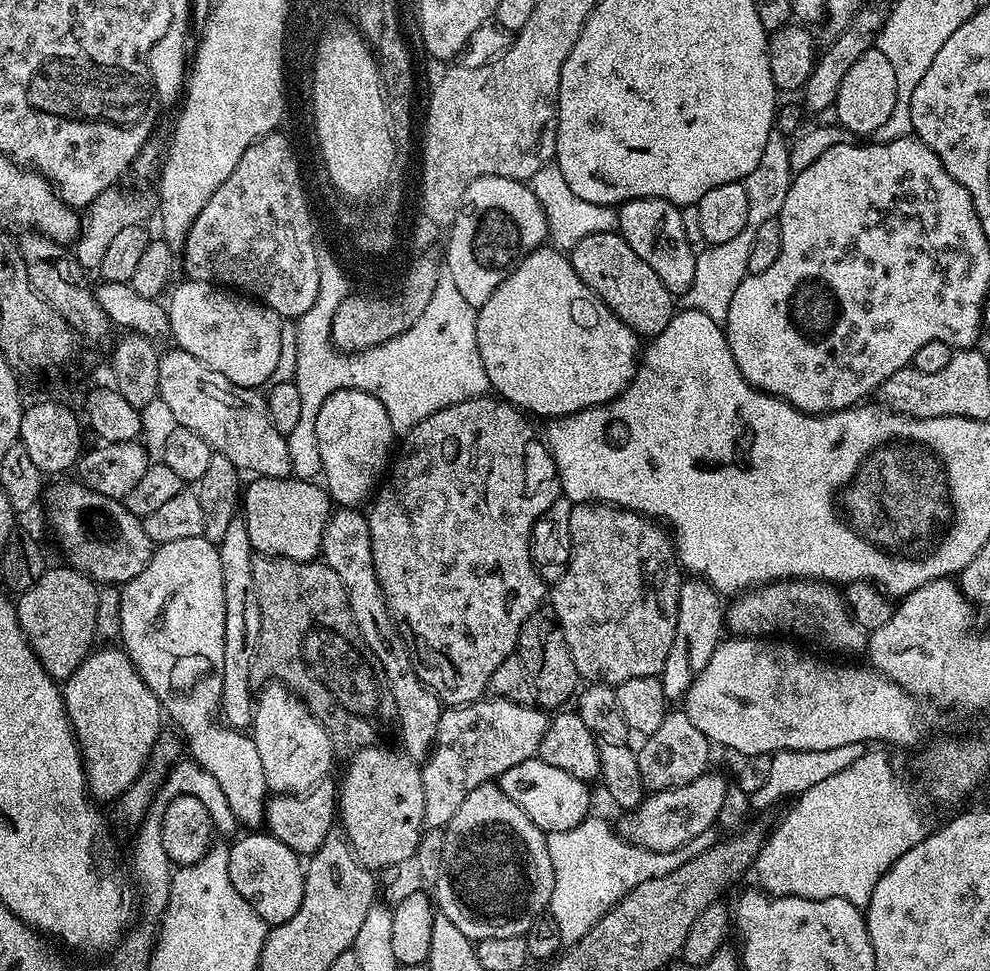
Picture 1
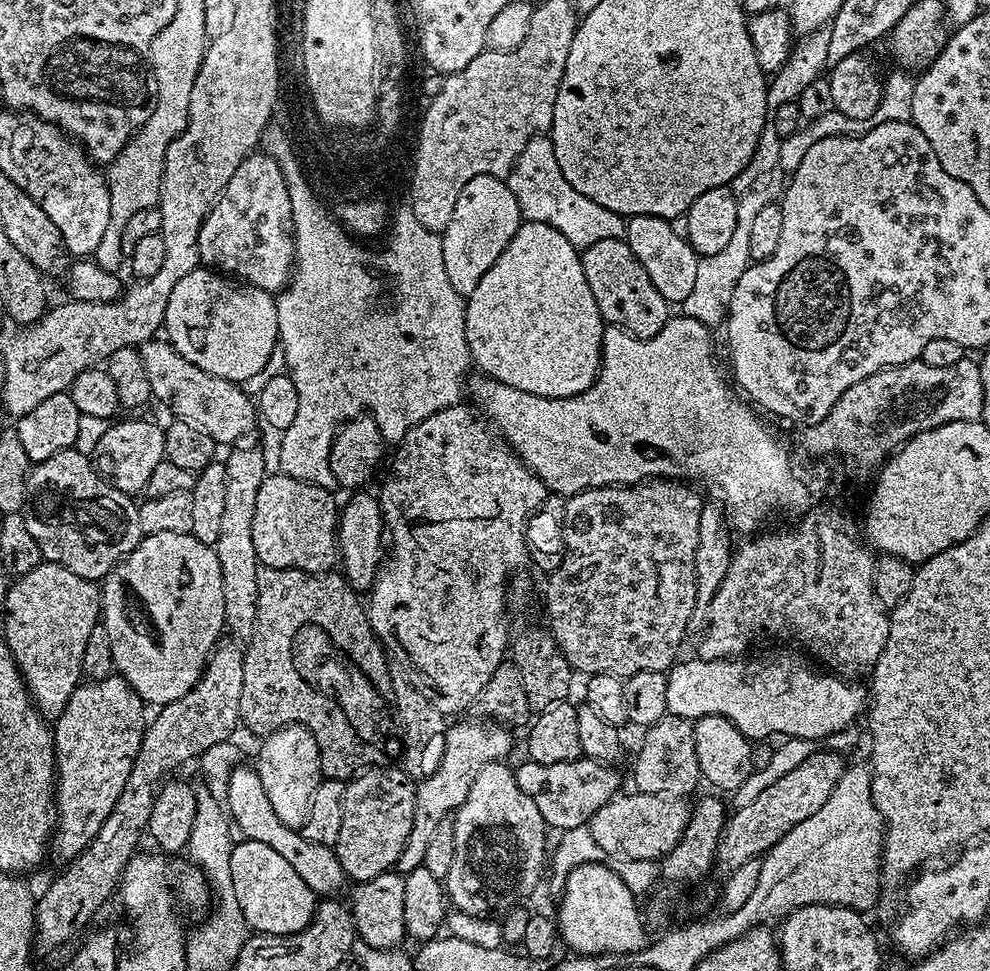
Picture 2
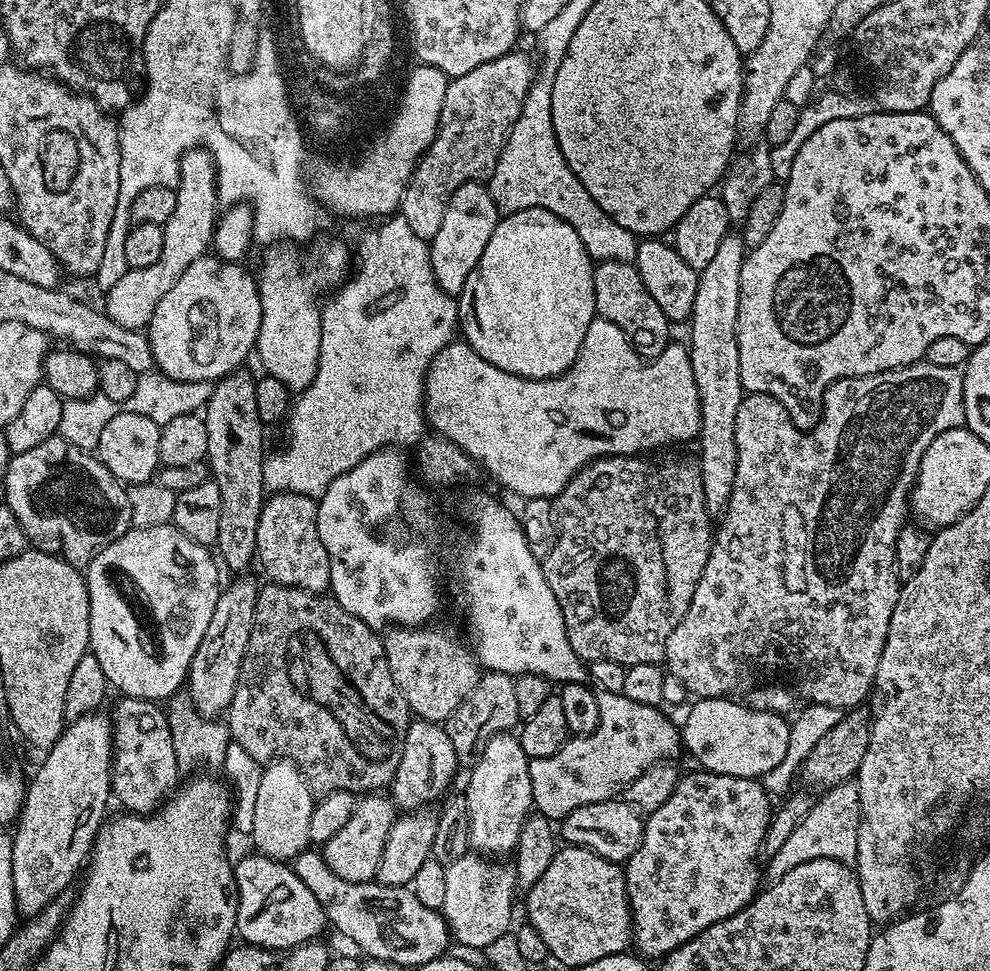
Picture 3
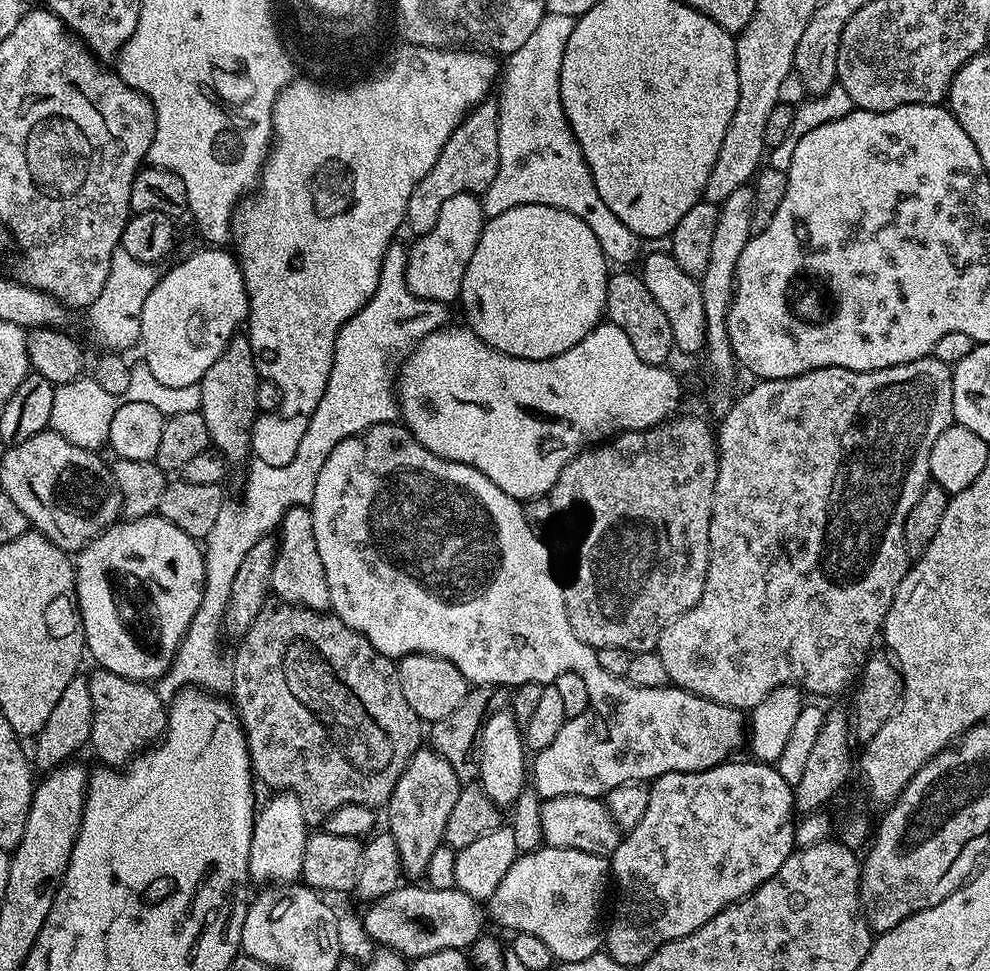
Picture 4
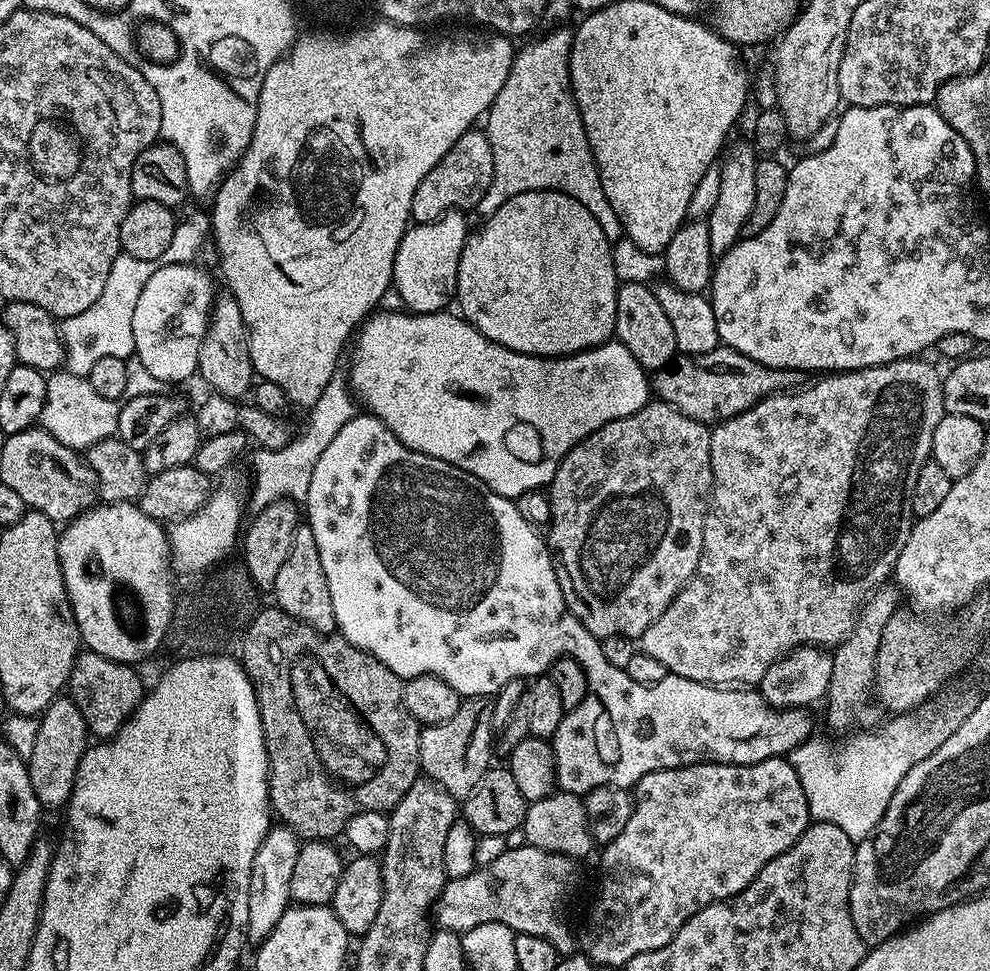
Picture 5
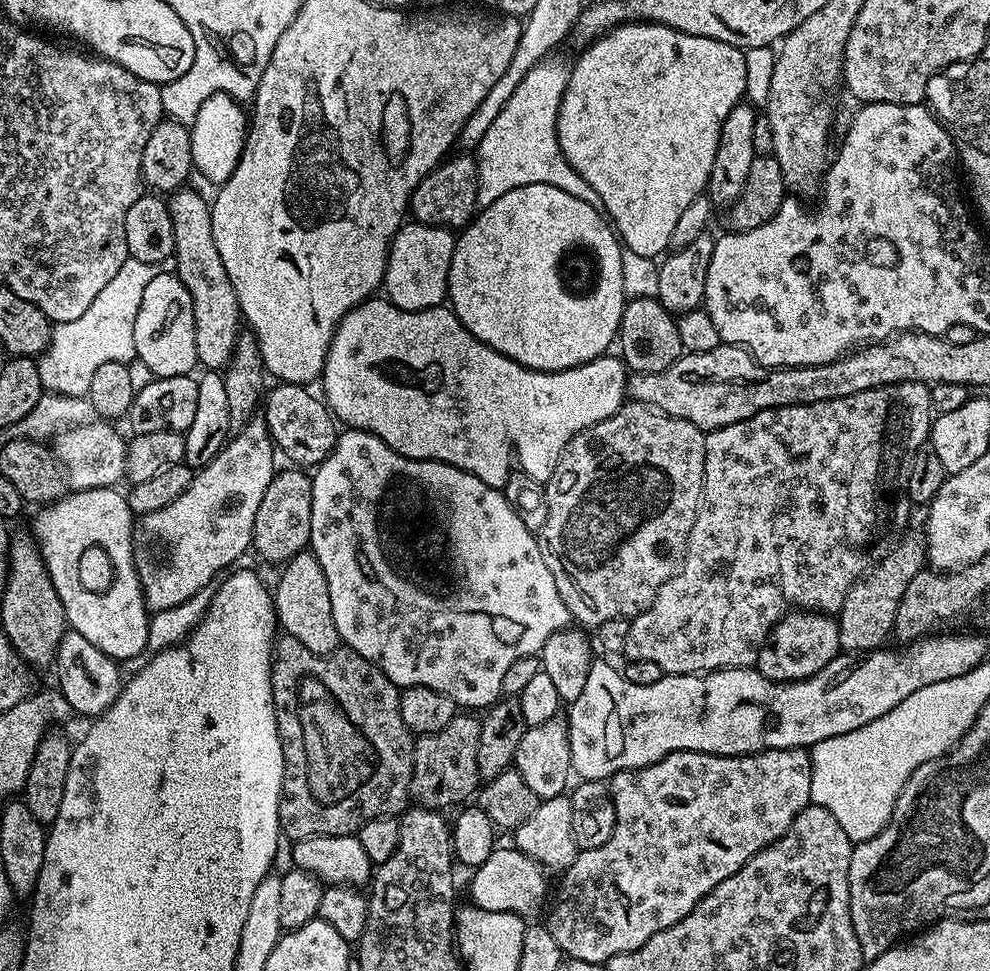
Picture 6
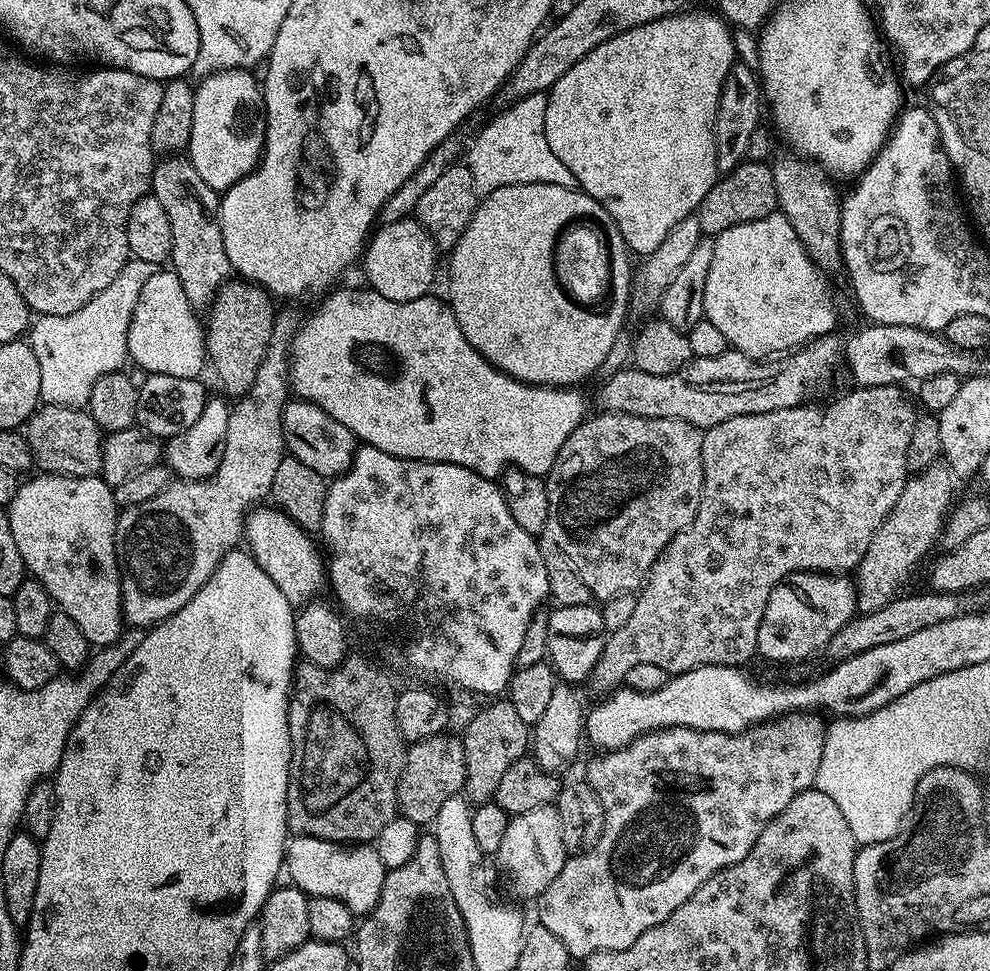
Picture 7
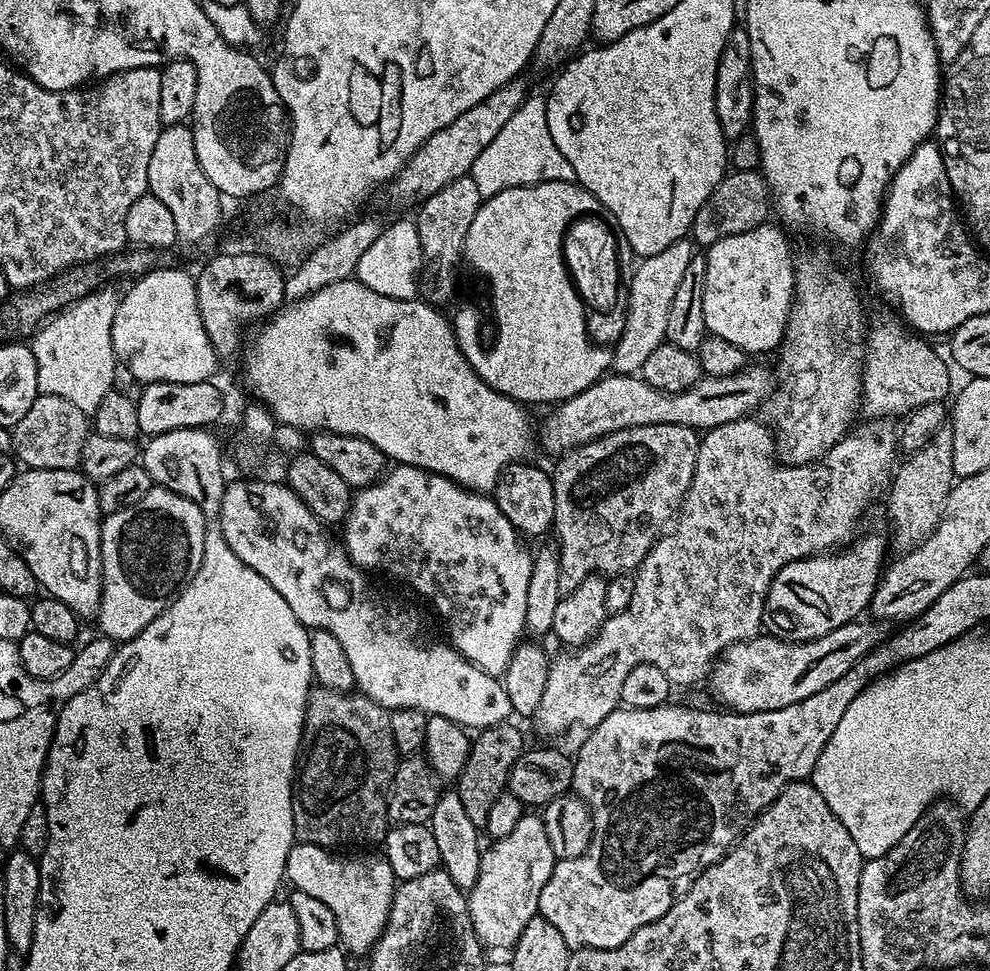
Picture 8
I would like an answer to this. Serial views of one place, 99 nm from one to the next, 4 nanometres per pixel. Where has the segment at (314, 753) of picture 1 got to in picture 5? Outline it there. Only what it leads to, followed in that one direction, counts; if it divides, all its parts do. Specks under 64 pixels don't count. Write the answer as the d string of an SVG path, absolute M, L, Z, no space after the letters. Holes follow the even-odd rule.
M287 826L269 827L262 846L254 854L254 866L250 870L250 906L248 907L247 939L253 942L265 940L270 930L278 924L278 918L290 907L290 873L300 853L301 841Z

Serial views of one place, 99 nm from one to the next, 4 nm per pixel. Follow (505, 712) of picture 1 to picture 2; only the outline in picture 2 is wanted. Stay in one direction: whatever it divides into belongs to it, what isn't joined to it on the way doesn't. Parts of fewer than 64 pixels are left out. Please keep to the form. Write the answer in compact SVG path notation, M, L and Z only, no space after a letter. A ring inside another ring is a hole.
M460 720L457 724L449 723L446 746L442 750L442 762L438 762L438 770L434 770L434 774L423 777L416 784L414 822L408 845L396 860L395 871L406 874L423 865L426 858L426 846L430 843L430 837L438 827L438 822L442 822L442 818L452 816L456 809L462 806L462 802L466 802L466 794L470 794L470 786L478 770L482 770L482 766L503 761L504 755L511 750L512 736L508 733L511 731L507 727L496 722L476 720Z

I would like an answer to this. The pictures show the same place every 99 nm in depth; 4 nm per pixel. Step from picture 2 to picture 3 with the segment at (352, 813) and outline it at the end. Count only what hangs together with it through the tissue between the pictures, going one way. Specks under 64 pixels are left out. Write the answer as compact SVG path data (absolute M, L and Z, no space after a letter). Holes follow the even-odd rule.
M368 794L357 803L354 818L322 845L322 855L326 866L346 878L346 882L367 884L378 877L378 866L382 862L382 852L386 850L386 836L390 834L392 823L398 818L398 809L391 799L384 794Z

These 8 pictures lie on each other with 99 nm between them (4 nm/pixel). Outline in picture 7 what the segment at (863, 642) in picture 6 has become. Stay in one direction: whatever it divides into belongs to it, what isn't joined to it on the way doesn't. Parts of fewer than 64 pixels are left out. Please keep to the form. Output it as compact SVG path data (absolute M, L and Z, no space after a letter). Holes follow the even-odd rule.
M937 462L904 483L898 502L894 502L894 510L890 510L882 526L878 526L878 534L874 534L866 554L854 569L857 613L877 612L891 604L901 595L903 588L900 587L911 578L912 571L923 562L924 555L938 544L953 505L952 480L952 469Z

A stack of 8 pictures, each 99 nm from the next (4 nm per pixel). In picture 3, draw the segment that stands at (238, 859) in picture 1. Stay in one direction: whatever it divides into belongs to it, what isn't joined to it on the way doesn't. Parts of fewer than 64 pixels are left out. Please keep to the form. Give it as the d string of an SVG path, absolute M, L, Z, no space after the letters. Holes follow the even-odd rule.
M251 854L235 861L236 885L238 886L238 914L236 930L239 939L258 948L297 948L300 944L315 941L326 928L324 911L306 890L302 878L298 878L295 867L272 860L269 856Z

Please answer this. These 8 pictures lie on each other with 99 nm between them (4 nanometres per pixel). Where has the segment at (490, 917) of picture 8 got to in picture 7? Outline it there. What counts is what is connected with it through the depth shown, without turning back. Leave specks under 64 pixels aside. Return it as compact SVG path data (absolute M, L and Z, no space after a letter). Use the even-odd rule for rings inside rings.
M552 804L537 806L534 810L526 810L526 814L511 817L506 826L506 834L502 838L502 846L495 852L494 856L495 859L500 859L501 870L508 875L508 880L512 883L513 894L520 900L535 901L540 893L544 892L558 876L566 859L555 807Z

